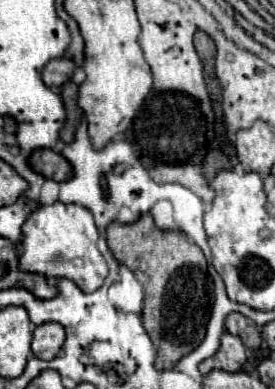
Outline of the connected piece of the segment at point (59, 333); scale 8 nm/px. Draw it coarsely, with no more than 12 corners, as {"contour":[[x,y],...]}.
{"contour":[[59,323],[33,331],[31,351],[39,359],[57,357],[65,343]]}

